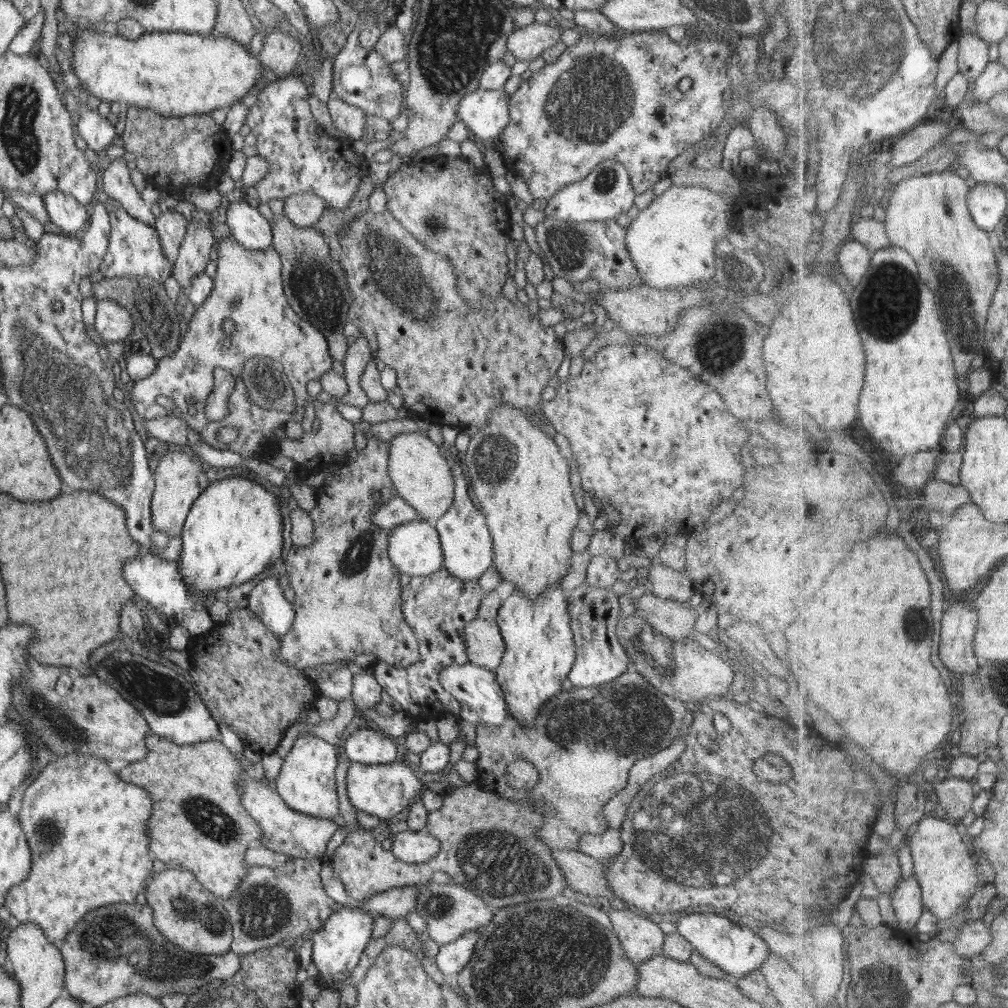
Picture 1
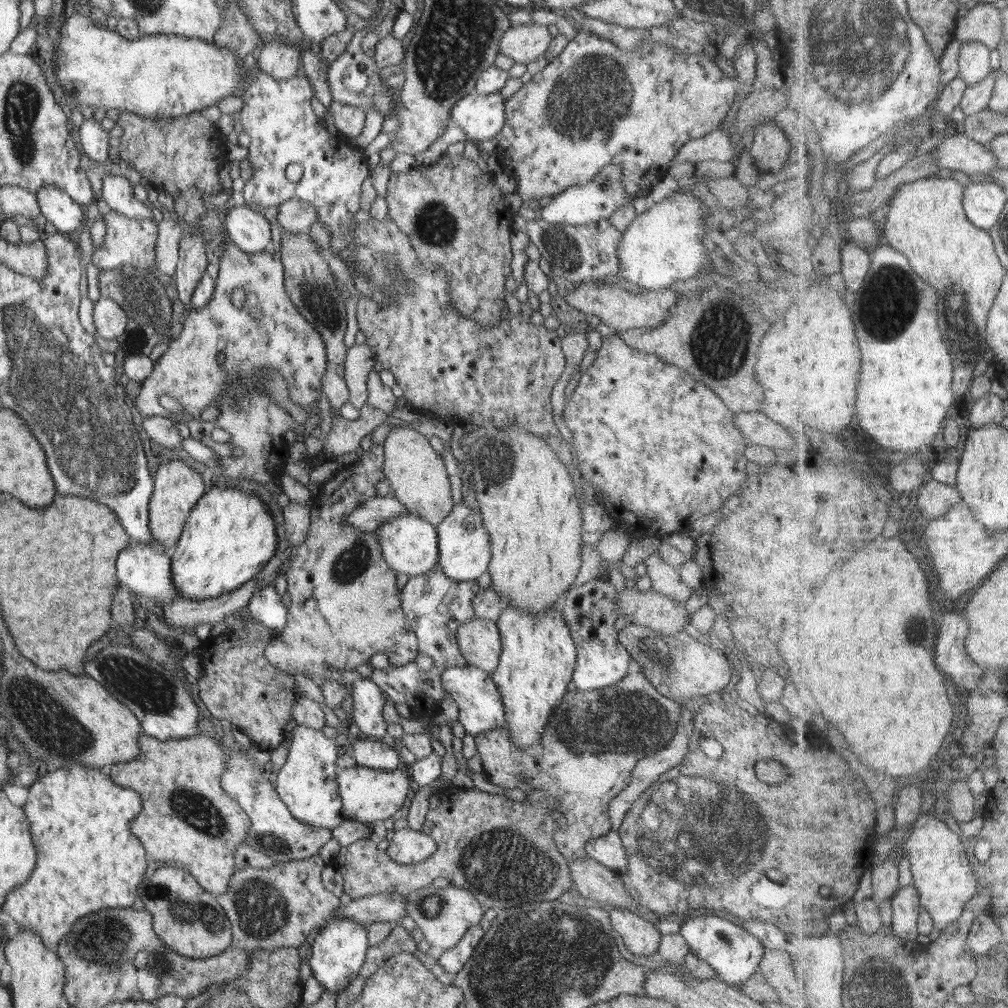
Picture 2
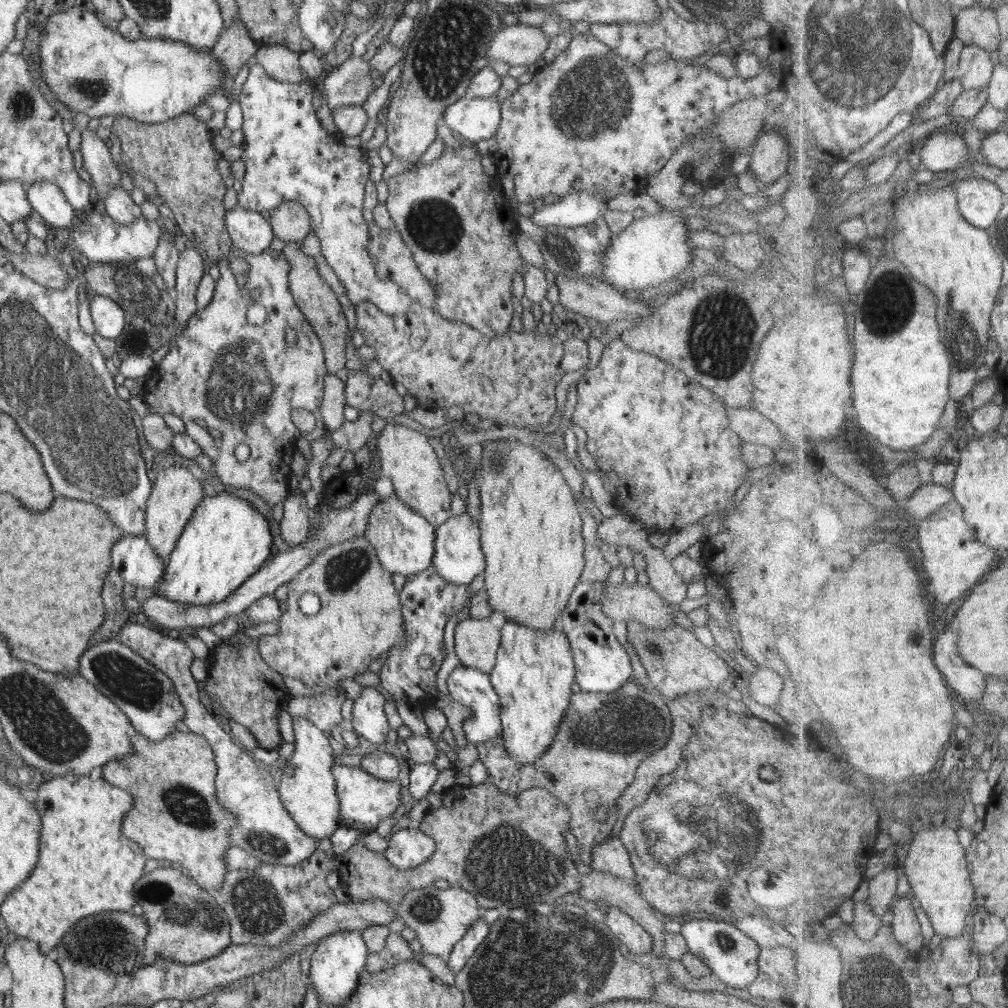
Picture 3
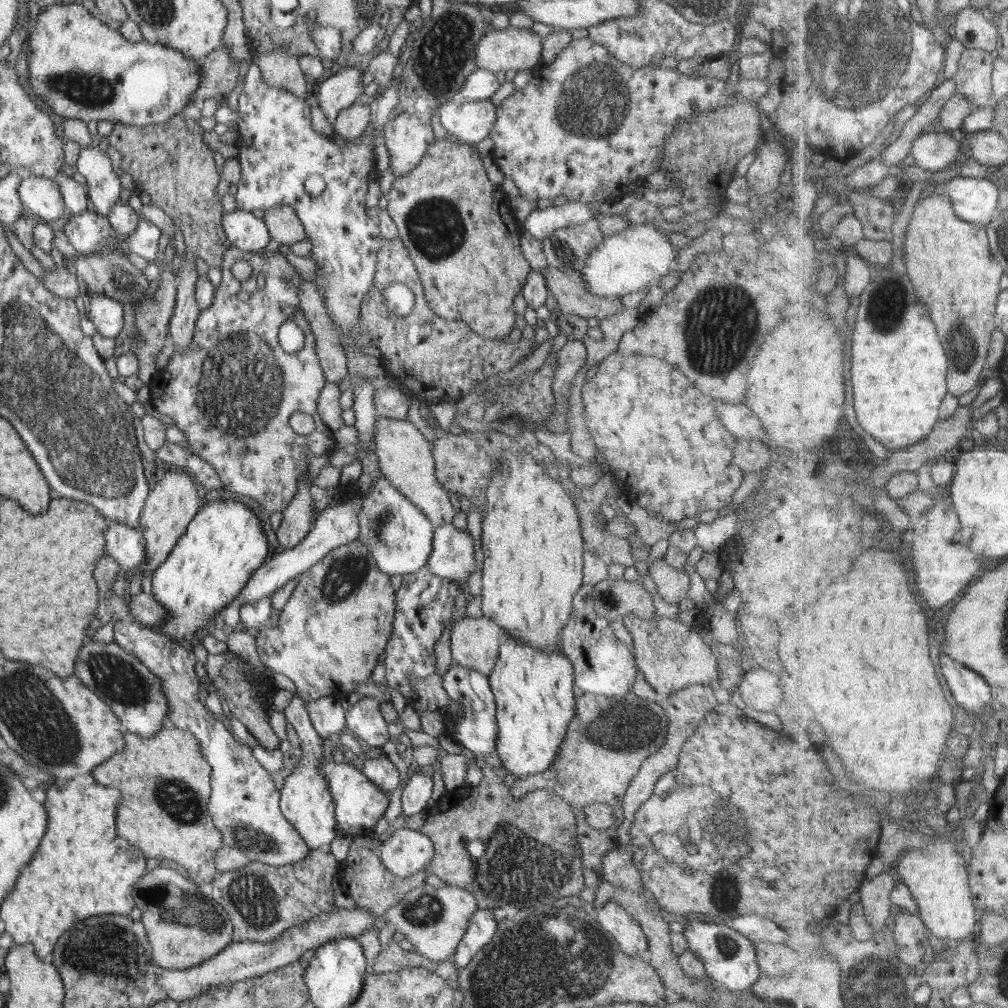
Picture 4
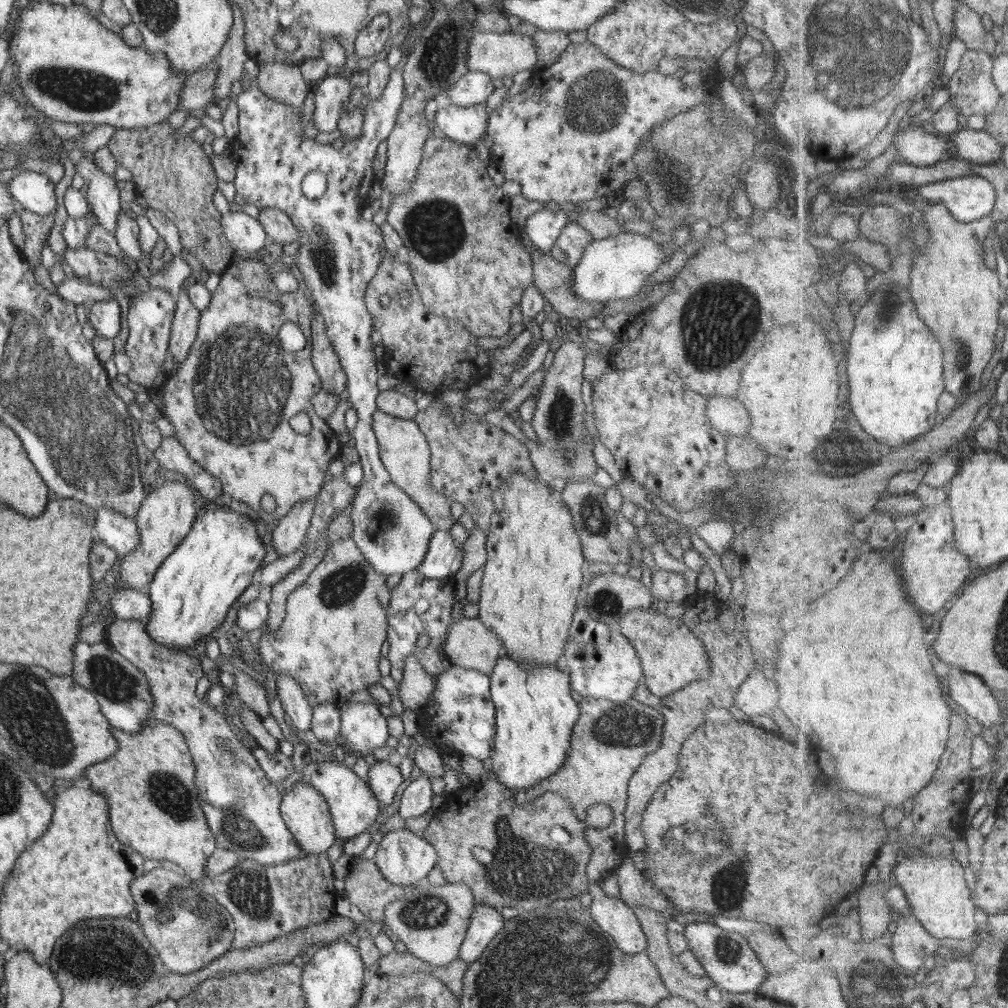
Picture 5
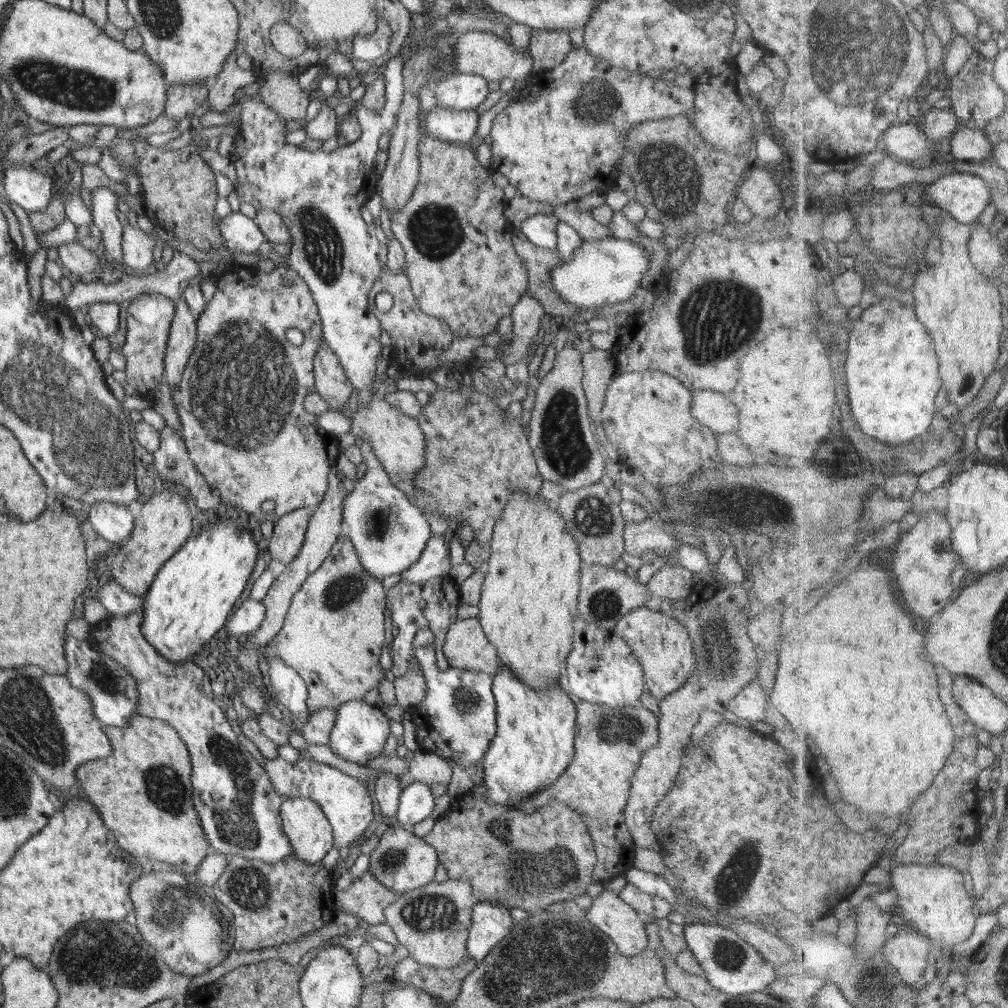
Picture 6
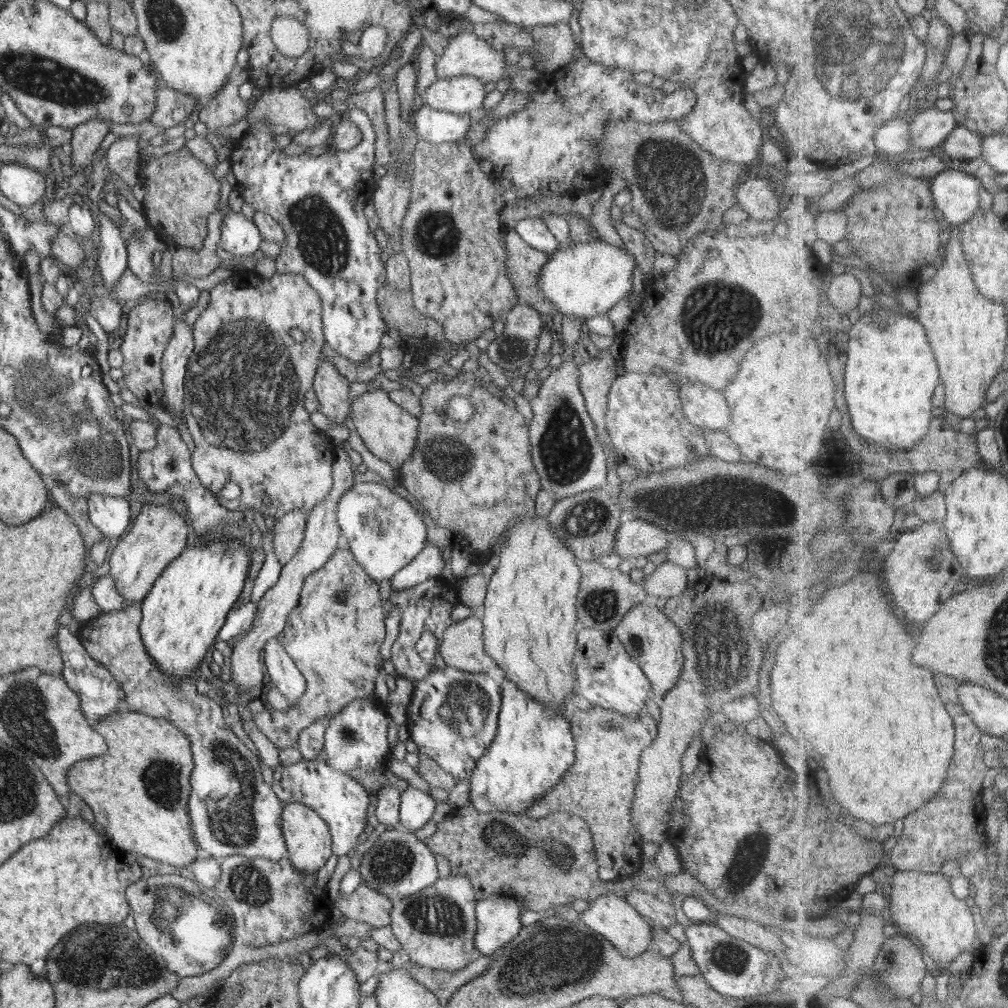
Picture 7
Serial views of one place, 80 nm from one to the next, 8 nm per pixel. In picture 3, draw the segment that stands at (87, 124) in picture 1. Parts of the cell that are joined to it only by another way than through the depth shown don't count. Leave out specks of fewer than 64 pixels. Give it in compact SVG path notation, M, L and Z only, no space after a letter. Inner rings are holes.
M86 127L81 132L82 171L89 173L94 180L92 197L93 203L102 203L108 191L120 185L120 172L114 163L105 141L95 130Z

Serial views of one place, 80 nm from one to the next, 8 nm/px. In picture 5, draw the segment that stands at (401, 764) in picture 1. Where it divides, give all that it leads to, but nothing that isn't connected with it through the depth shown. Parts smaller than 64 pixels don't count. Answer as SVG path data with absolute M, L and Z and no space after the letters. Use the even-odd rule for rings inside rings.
M324 762L324 764L307 764L302 769L302 782L312 785L328 803L331 819L335 826L335 835L338 839L347 841L362 832L367 832L378 816L378 806L381 802L375 797L371 787L357 776L352 769L342 762Z

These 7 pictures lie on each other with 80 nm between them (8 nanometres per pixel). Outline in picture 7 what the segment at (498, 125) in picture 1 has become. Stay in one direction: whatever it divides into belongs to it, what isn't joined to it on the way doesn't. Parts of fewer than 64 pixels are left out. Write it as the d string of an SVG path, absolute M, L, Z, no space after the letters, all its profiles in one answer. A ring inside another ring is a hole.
M418 106L413 124L419 138L431 143L461 142L466 140L471 117L469 113L449 113L428 106Z

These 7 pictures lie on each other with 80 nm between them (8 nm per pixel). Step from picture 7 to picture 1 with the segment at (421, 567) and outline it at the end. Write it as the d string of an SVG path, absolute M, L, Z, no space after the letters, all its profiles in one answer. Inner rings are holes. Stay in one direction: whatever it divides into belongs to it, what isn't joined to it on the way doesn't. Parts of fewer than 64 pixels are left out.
M455 472L454 502L446 514L433 522L443 550L443 567L452 577L462 581L479 580L492 567L494 559L492 536L488 531L484 514L474 507L469 498L466 477L464 472Z

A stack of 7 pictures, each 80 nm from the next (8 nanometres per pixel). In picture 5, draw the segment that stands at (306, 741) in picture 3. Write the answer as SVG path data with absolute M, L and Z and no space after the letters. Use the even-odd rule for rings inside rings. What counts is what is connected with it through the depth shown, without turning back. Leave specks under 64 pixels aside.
M276 673L276 677L279 699L294 728L304 732L311 730L313 708L308 704L304 691L291 676ZM296 782L292 786L292 790L284 792L281 797L281 815L291 834L301 846L303 854L326 853L337 839L326 799L318 794L312 785L306 785L306 782Z

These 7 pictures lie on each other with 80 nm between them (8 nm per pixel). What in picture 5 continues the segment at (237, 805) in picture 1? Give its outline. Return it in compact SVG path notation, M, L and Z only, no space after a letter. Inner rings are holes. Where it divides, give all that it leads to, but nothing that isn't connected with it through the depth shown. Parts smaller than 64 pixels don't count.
M154 718L147 719L140 732L127 733L116 727L111 728L111 732L119 744L118 750L106 760L89 766L83 776L90 778L90 789L107 796L110 824L117 840L130 845L144 859L176 863L195 883L207 880L206 865L217 844L198 802L199 790L194 782L197 768L185 736L172 725Z

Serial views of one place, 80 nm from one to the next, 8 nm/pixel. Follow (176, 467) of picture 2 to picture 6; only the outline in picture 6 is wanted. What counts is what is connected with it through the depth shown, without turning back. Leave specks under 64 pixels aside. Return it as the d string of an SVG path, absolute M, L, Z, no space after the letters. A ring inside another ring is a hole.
M159 490L159 493L136 508L134 529L130 533L130 539L118 549L116 556L112 558L111 568L104 572L110 573L109 579L121 584L124 589L136 596L142 597L146 594L160 568L186 544L186 540L192 534L193 518L186 498L180 493L180 490Z

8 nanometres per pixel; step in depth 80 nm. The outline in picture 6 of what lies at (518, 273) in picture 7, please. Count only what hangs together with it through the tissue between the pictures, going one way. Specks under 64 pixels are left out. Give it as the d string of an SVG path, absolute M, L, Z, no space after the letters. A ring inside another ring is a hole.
M514 230L512 242L527 266L529 283L526 293L537 298L545 313L553 314L560 321L576 316L580 312L578 308L562 302L553 289L551 270L564 261L559 251L537 247L520 230Z

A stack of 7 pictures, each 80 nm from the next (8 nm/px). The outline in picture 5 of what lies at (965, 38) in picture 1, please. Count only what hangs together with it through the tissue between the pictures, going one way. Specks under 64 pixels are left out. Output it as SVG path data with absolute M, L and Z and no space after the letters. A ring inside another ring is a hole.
M971 49L964 56L964 66L950 79L951 92L954 101L966 114L966 119L973 114L987 114L995 116L1004 94L996 83L995 71L996 56L990 52Z

